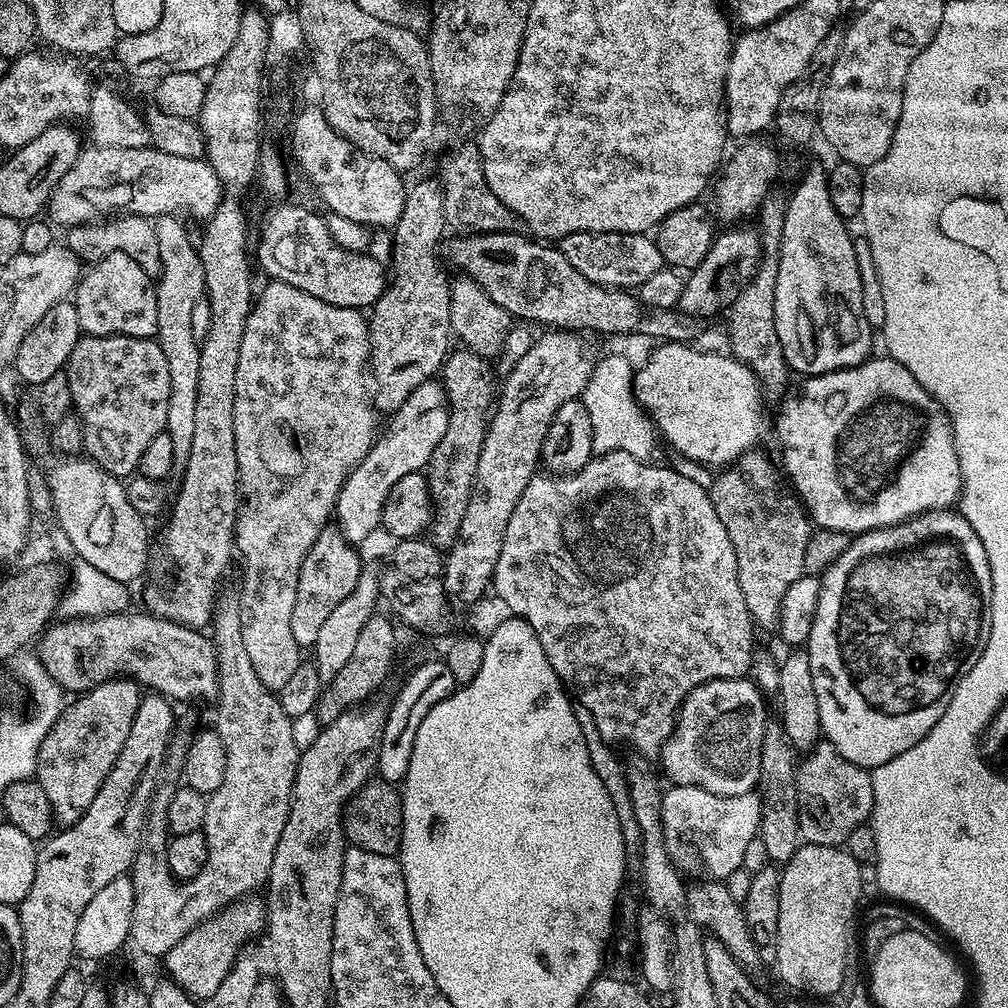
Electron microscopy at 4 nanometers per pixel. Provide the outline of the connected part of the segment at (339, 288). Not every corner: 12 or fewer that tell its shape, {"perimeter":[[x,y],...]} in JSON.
{"perimeter":[[284,204],[254,244],[268,278],[371,309],[372,254],[338,246],[327,219]]}

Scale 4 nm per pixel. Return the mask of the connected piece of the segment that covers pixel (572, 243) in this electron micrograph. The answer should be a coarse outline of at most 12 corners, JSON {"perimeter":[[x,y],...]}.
{"perimeter":[[579,232],[560,253],[590,282],[636,290],[666,265],[642,232]]}

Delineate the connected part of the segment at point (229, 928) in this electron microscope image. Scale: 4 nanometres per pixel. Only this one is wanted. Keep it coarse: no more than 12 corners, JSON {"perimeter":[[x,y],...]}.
{"perimeter":[[263,899],[235,900],[162,957],[167,979],[210,1000],[247,940]]}

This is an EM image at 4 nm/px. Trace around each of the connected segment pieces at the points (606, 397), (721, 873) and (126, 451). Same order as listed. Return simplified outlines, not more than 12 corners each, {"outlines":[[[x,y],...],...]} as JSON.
{"outlines":[[[610,354],[580,397],[595,455],[645,461],[658,440],[635,369]],[[672,784],[662,798],[668,853],[712,878],[743,868],[760,798]],[[81,335],[66,373],[87,458],[131,477],[166,426],[154,338]]]}

